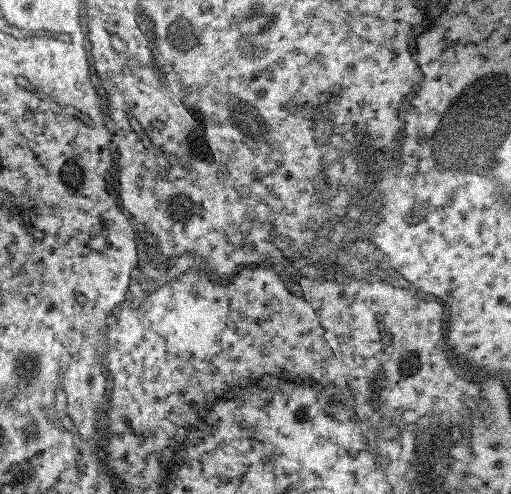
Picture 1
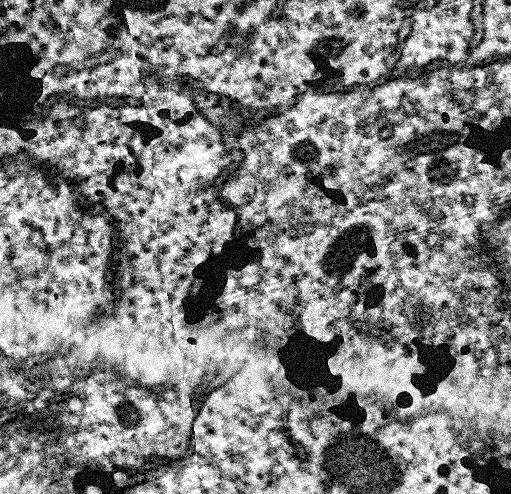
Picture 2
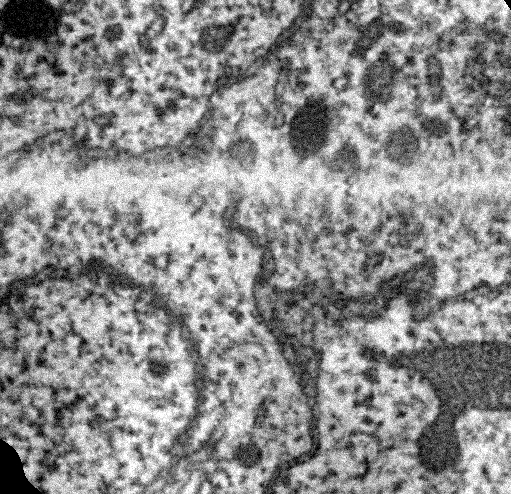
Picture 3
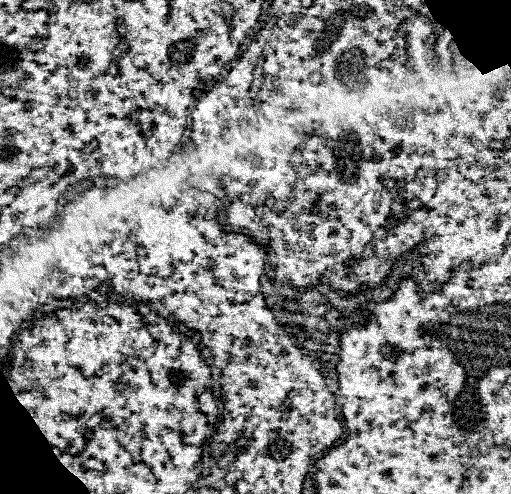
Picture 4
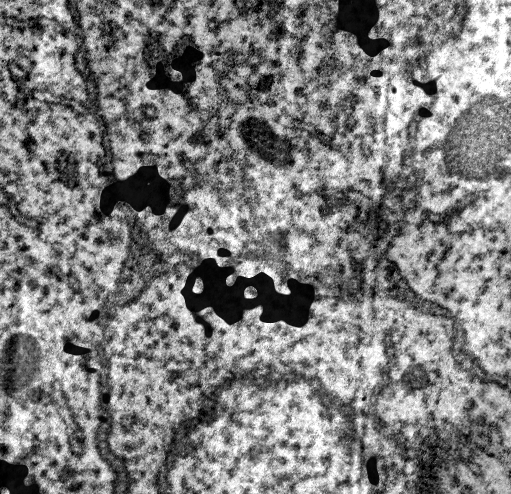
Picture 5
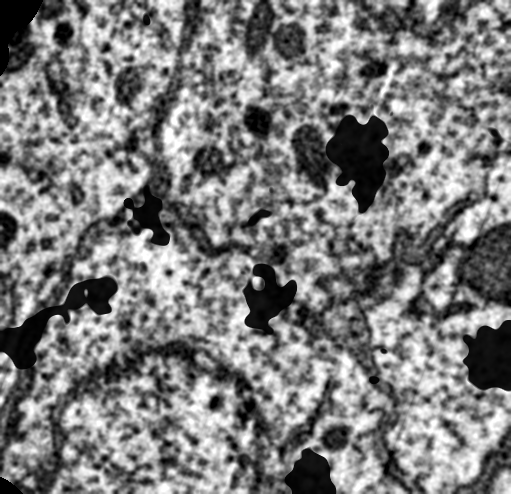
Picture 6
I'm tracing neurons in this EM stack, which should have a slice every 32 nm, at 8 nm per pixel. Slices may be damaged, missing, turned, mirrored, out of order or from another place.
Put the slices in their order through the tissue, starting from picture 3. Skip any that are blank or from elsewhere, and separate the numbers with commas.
3, 4, 1, 6, 5, 2

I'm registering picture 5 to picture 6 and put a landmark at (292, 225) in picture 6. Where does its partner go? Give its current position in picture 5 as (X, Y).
(277, 210)

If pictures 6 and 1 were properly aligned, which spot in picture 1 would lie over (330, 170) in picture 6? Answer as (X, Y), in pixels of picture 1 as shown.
(278, 132)

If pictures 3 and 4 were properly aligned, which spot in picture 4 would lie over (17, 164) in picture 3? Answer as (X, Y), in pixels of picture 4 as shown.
(7, 201)

